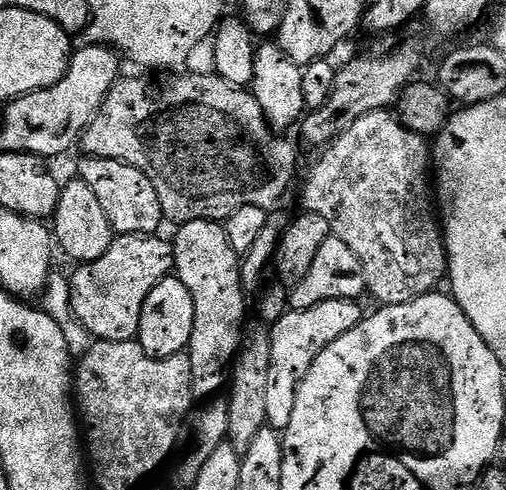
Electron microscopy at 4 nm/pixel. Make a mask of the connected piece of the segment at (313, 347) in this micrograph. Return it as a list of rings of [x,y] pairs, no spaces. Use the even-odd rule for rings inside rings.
[[[332,299],[321,301],[307,309],[290,309],[273,322],[270,329],[271,363],[268,367],[268,388],[265,406],[266,425],[271,429],[284,431],[292,423],[292,410],[296,408],[298,384],[308,375],[312,363],[319,353],[323,353],[340,335],[352,331],[361,323],[364,310],[357,300]]]

